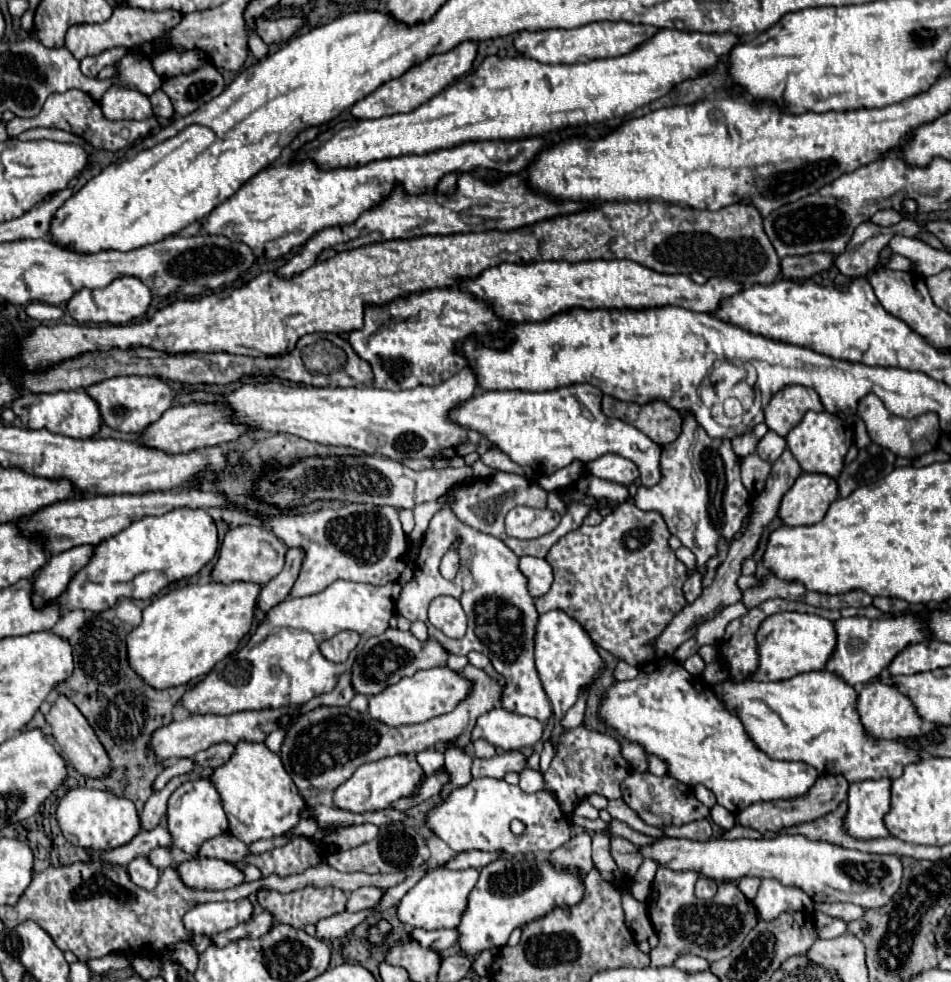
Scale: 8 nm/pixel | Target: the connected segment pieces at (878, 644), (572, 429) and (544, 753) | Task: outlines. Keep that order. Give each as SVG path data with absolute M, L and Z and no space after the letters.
M913 610L887 620L869 620L861 616L839 618L833 622L833 626L837 632L837 644L833 656L825 664L825 670L841 676L849 686L871 682L889 666L895 654L901 652L907 644L923 642L929 638L929 634L925 632L925 622L917 618L917 612Z
M571 384L549 392L481 392L449 410L449 420L479 432L515 464L531 466L541 474L553 474L573 460L587 464L603 454L613 452L637 464L643 486L657 484L661 480L661 448L635 426L617 418L607 418L601 412L599 398L599 390L593 390L591 384Z
M545 742L543 744L543 750L541 750L541 764L539 764L539 770L545 772L551 764L551 758L555 756L555 746L551 742Z

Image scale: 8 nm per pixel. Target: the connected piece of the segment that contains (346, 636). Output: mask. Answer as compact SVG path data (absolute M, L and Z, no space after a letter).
M339 632L337 636L321 642L321 654L331 662L345 662L349 652L357 646L357 632Z

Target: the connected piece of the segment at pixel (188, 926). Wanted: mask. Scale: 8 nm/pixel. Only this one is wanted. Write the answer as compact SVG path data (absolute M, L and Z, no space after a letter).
M247 898L235 902L207 902L197 904L183 916L183 924L187 932L195 936L215 936L223 930L235 928L237 924L249 920L253 914L253 906Z

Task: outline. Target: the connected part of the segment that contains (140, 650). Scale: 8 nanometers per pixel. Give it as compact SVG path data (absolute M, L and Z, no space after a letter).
M209 582L205 586L187 584L155 598L143 610L143 622L127 634L129 666L145 684L157 690L181 686L197 676L209 674L249 632L259 590L261 586L251 582Z

